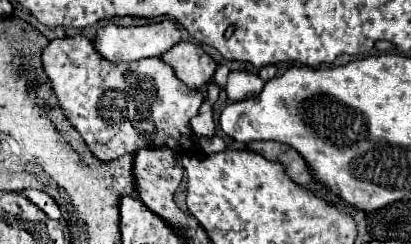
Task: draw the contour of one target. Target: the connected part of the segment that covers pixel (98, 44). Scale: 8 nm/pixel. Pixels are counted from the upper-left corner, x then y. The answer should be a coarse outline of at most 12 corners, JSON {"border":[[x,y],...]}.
{"border":[[171,20],[147,26],[107,24],[97,54],[113,62],[161,56],[181,40]]}

